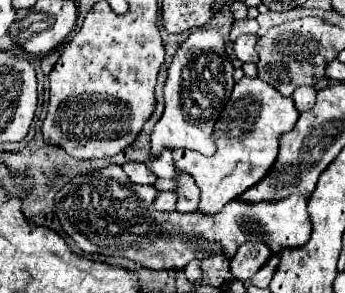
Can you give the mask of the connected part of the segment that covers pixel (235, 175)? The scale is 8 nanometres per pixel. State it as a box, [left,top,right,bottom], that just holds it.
[174,75,300,211]

